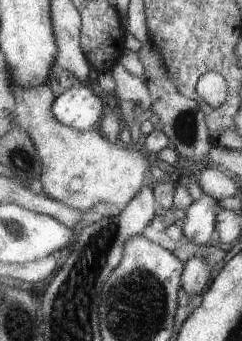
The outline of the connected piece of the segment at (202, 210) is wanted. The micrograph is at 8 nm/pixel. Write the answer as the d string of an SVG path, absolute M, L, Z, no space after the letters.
M203 193L199 199L192 201L183 218L183 235L188 243L204 247L215 229L219 199Z

